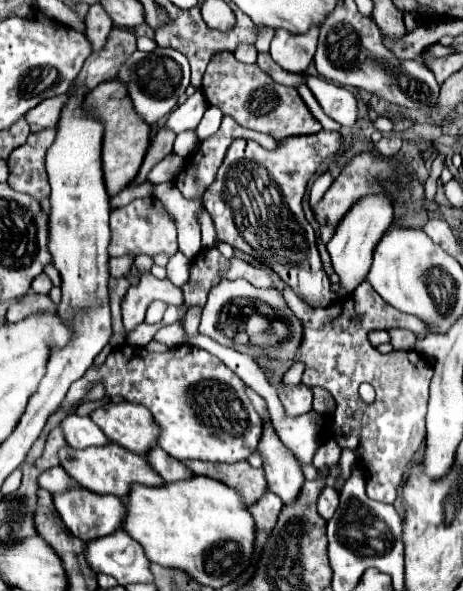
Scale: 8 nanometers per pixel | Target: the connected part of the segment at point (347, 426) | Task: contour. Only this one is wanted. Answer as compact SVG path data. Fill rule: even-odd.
M361 282L353 294L349 294L345 300L337 300L327 308L311 308L307 306L291 288L283 290L283 296L287 300L287 306L293 310L293 314L301 320L303 324L303 340L299 344L299 350L295 354L295 362L305 364L303 372L303 384L307 386L321 386L329 390L335 398L335 410L329 414L327 426L339 428L339 436L335 432L329 434L329 438L341 438L339 444L341 448L349 448L357 456L357 466L363 470L365 482L367 482L367 494L369 498L383 500L387 504L393 504L397 498L397 492L405 484L405 472L411 468L417 460L417 454L421 454L421 446L425 442L425 412L427 412L427 402L429 402L429 384L433 378L433 364L425 358L419 356L417 352L403 352L403 350L393 350L389 354L381 354L375 346L371 346L367 334L371 330L381 328L381 318L413 318L391 304L383 302L375 290L371 290L369 282ZM361 382L369 382L377 398L373 404L363 404L359 400L357 388Z

